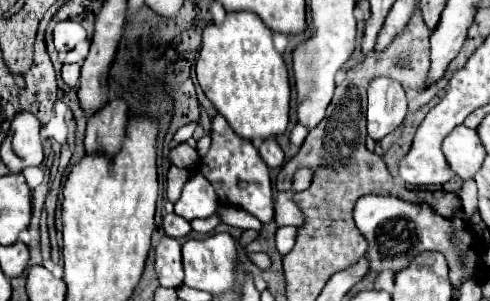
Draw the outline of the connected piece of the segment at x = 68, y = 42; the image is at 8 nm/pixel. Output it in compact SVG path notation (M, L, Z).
M58 21L54 27L54 47L58 53L66 53L74 49L84 39L86 39L86 31L76 21Z

